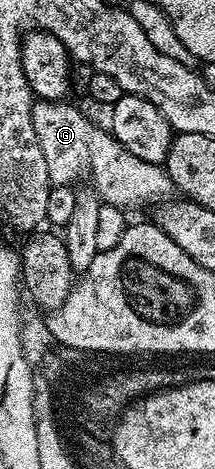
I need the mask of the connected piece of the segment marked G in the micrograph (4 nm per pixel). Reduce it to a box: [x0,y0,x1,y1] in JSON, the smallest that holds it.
[32,100,175,211]

